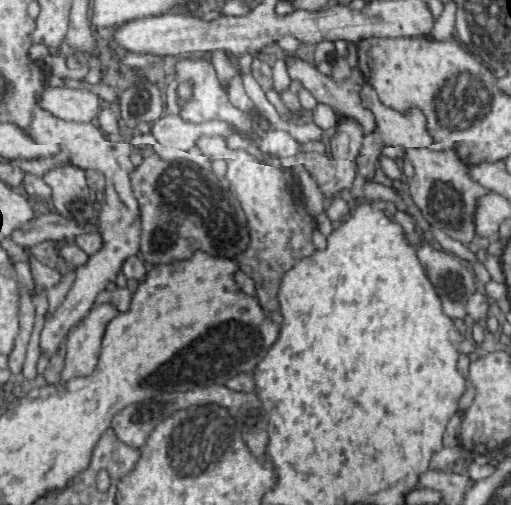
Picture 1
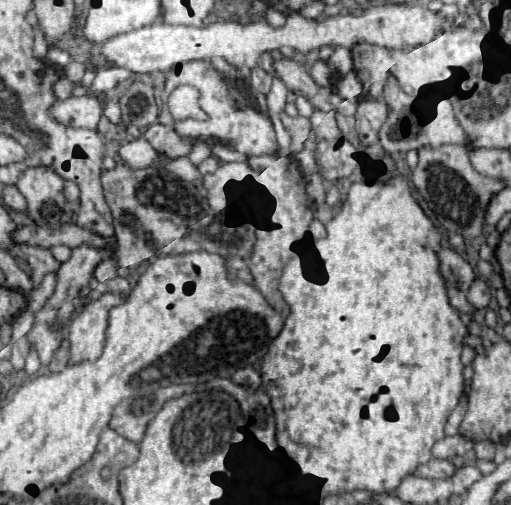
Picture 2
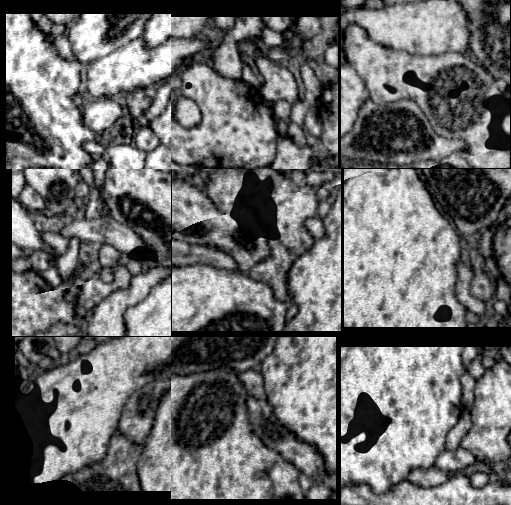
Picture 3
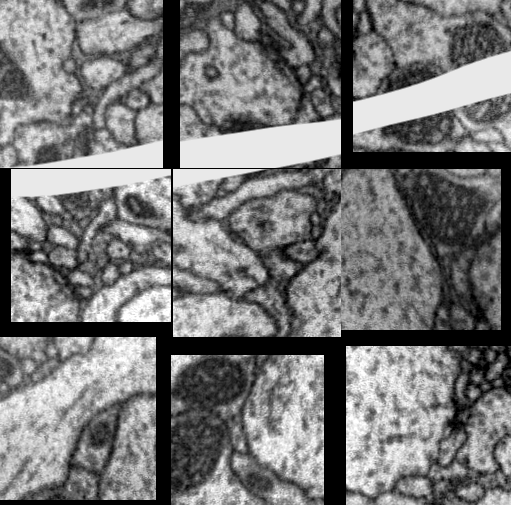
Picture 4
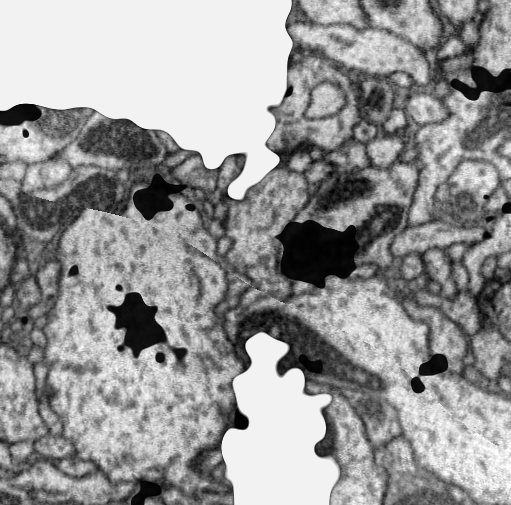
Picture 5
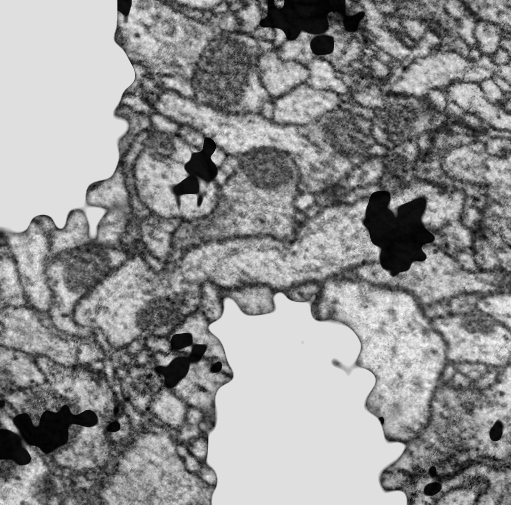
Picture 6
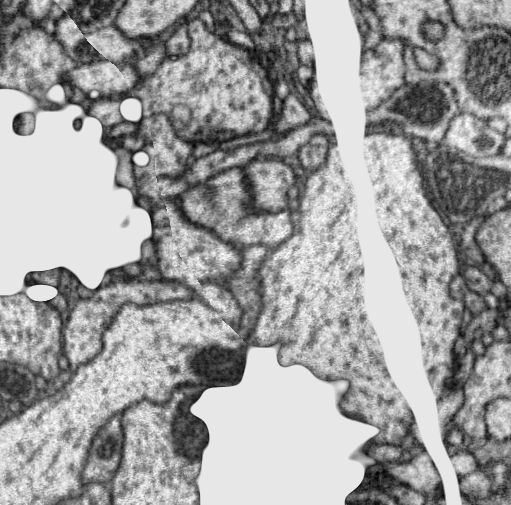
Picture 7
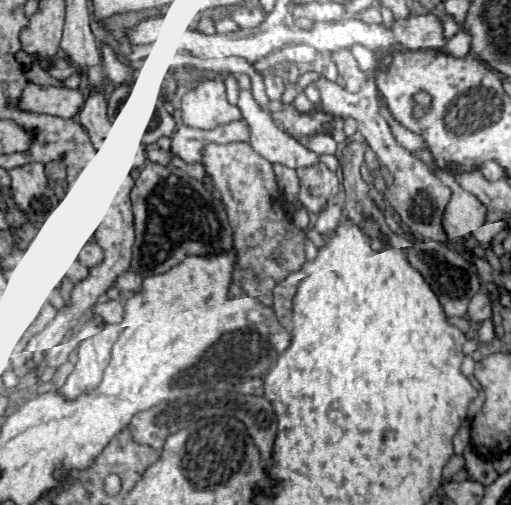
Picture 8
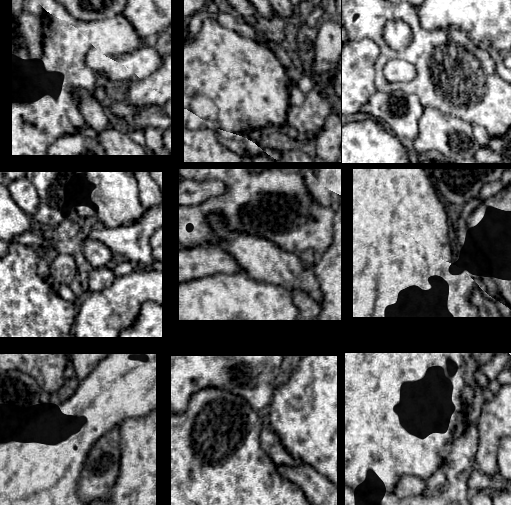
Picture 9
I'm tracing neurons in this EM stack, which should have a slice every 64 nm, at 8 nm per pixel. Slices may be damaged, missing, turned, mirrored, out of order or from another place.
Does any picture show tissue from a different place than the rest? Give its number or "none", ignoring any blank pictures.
6

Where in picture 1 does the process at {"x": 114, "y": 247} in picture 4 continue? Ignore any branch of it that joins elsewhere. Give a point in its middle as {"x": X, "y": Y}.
{"x": 133, "y": 268}

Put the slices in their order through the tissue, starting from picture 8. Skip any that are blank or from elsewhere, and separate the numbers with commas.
8, 1, 2, 5, 3, 4, 7, 9

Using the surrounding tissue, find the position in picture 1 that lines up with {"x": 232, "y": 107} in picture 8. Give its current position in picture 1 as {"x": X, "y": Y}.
{"x": 220, "y": 98}

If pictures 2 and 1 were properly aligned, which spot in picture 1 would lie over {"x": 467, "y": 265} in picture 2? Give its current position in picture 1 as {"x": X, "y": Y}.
{"x": 465, "y": 274}

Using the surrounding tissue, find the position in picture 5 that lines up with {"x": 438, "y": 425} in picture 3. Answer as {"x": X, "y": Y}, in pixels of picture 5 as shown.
{"x": 70, "y": 411}

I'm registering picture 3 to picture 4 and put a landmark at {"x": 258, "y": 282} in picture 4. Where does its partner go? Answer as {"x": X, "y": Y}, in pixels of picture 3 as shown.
{"x": 268, "y": 260}

